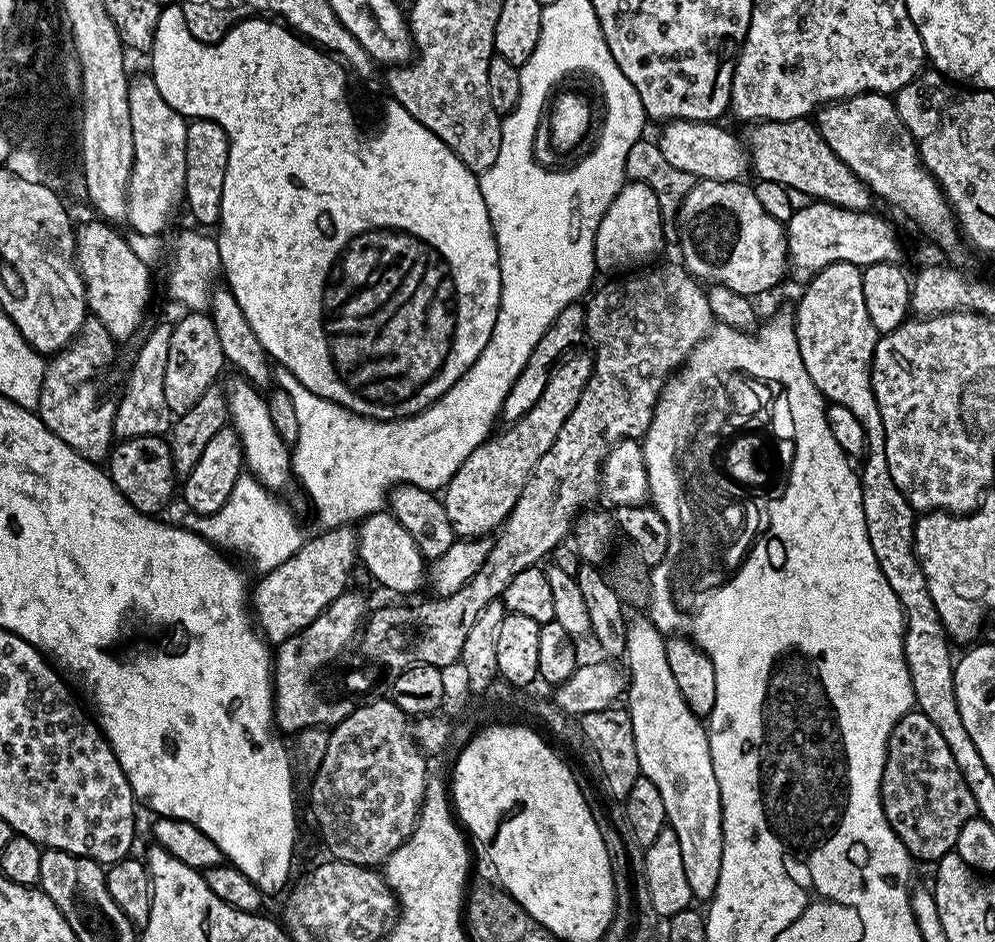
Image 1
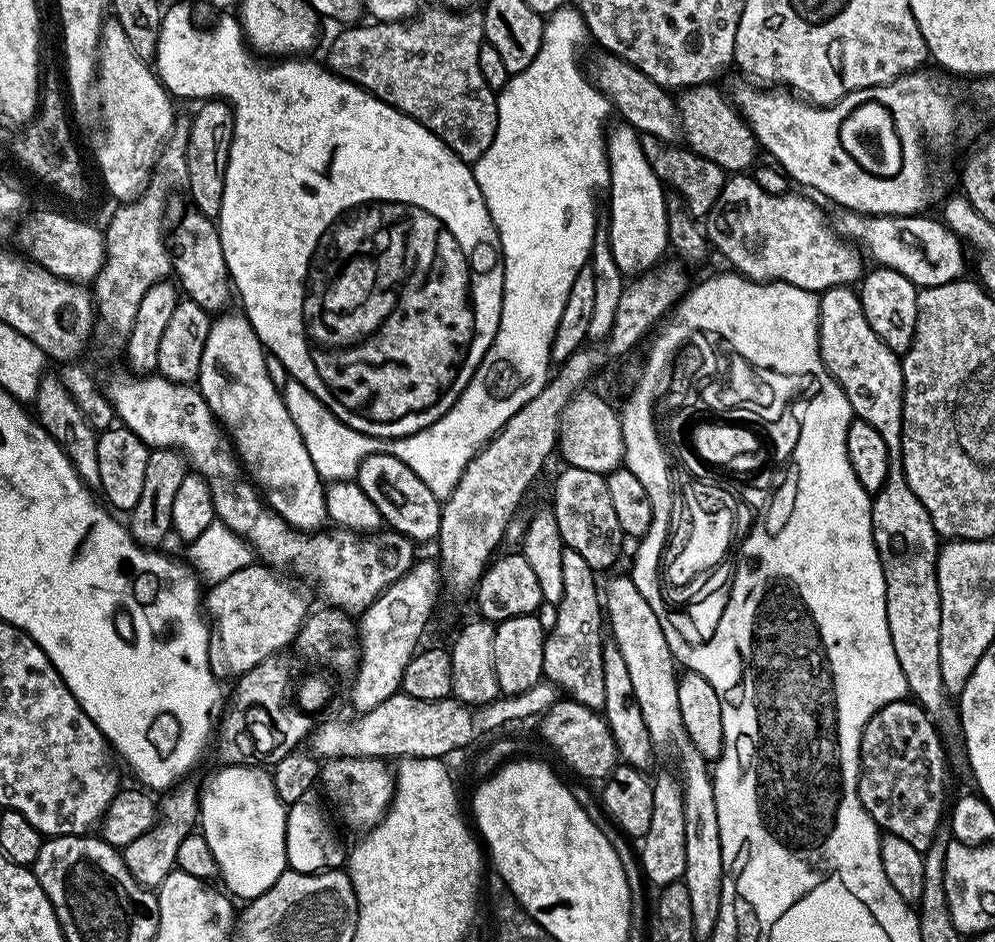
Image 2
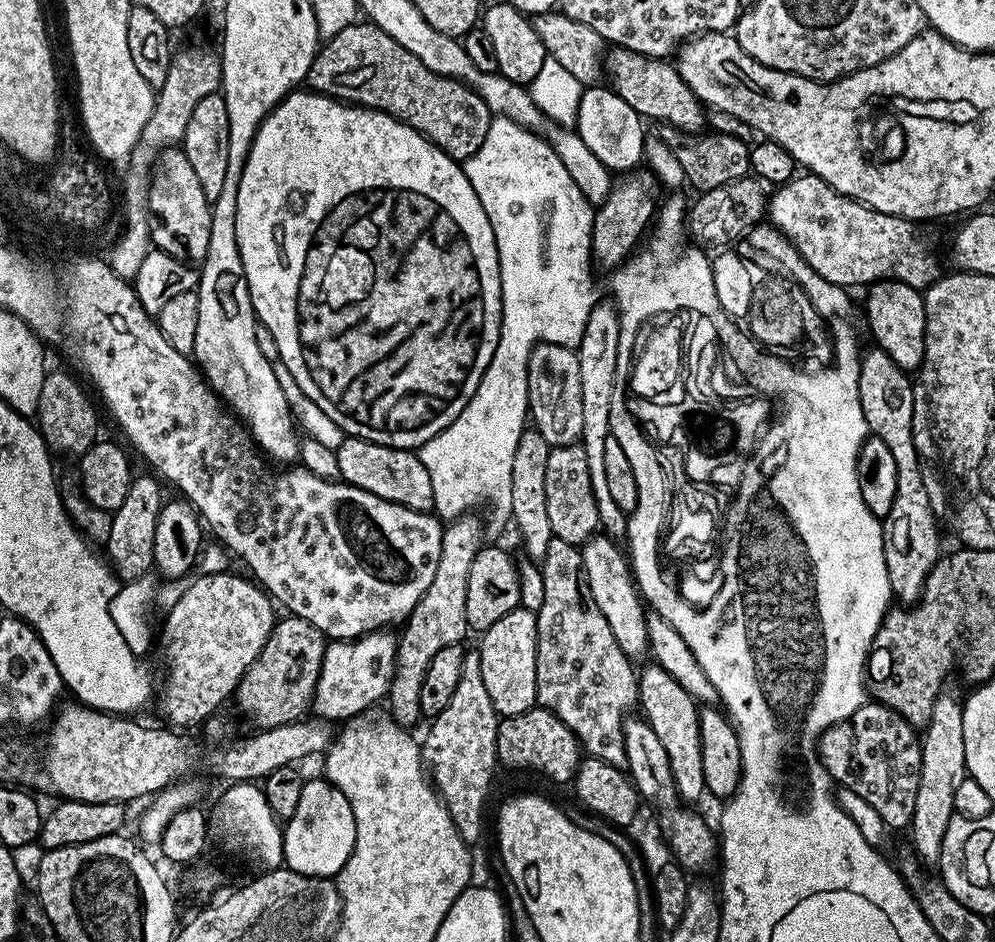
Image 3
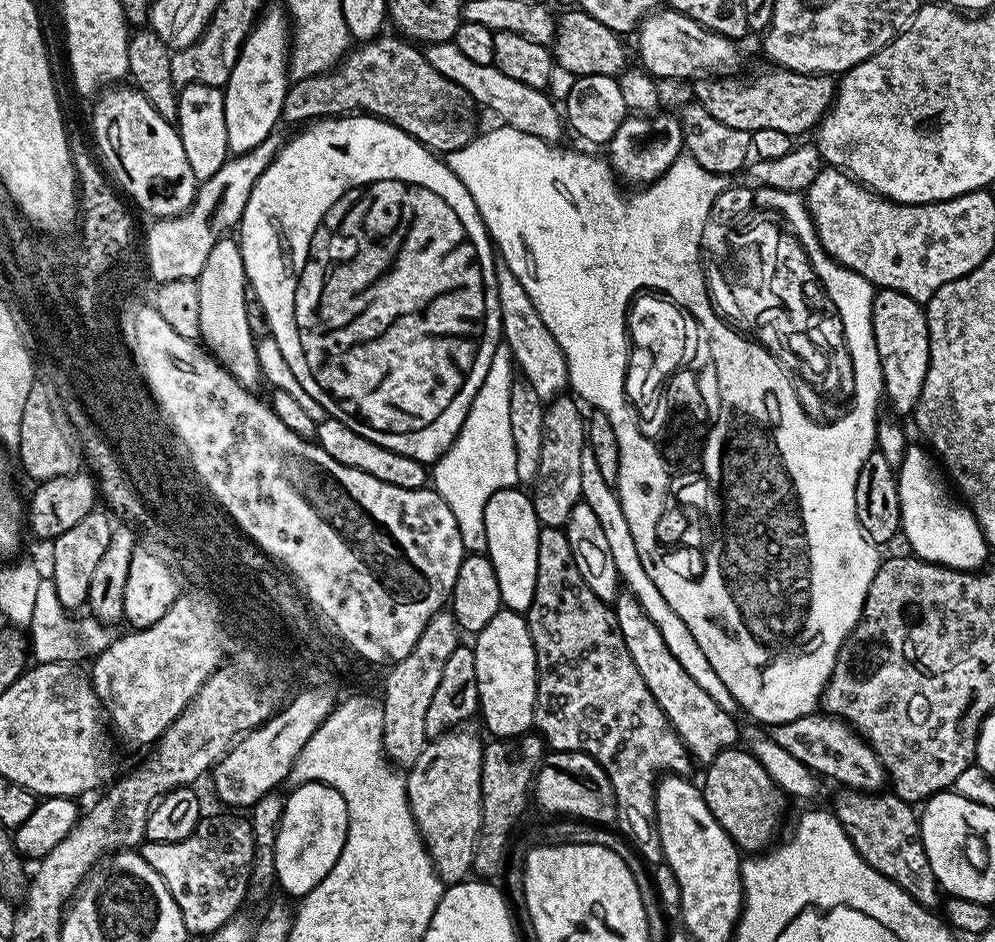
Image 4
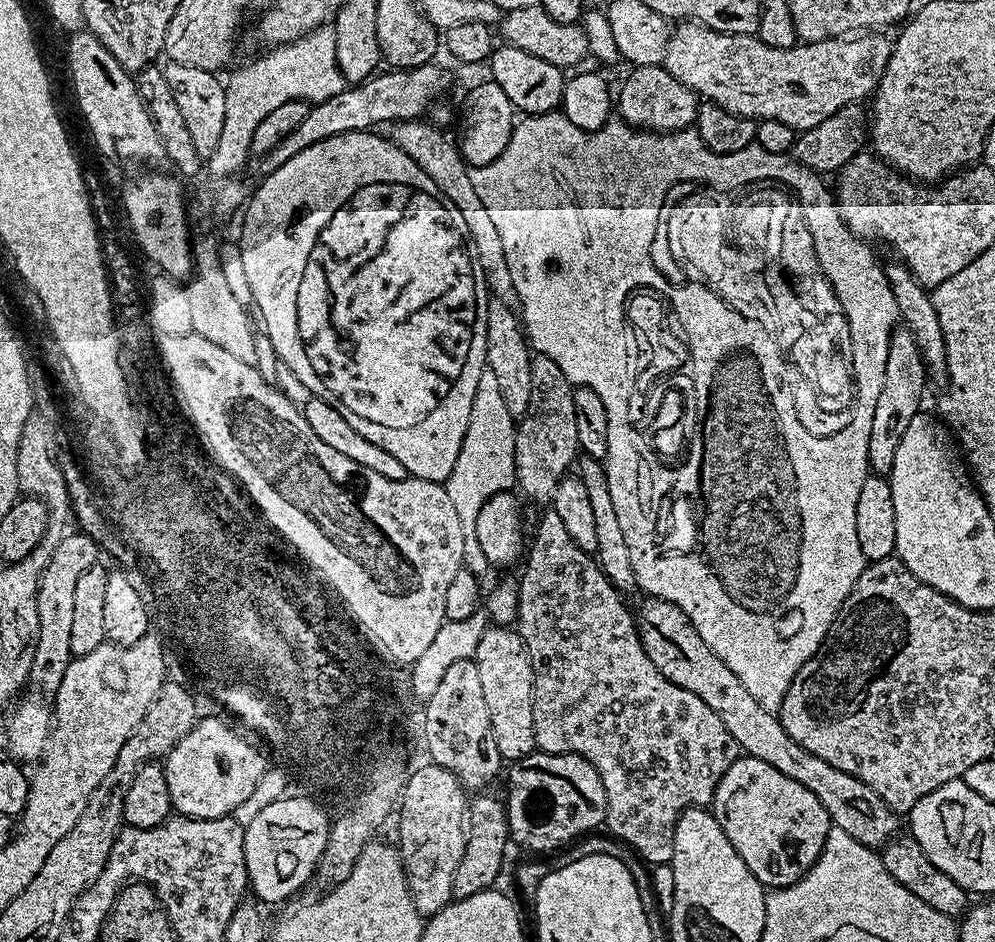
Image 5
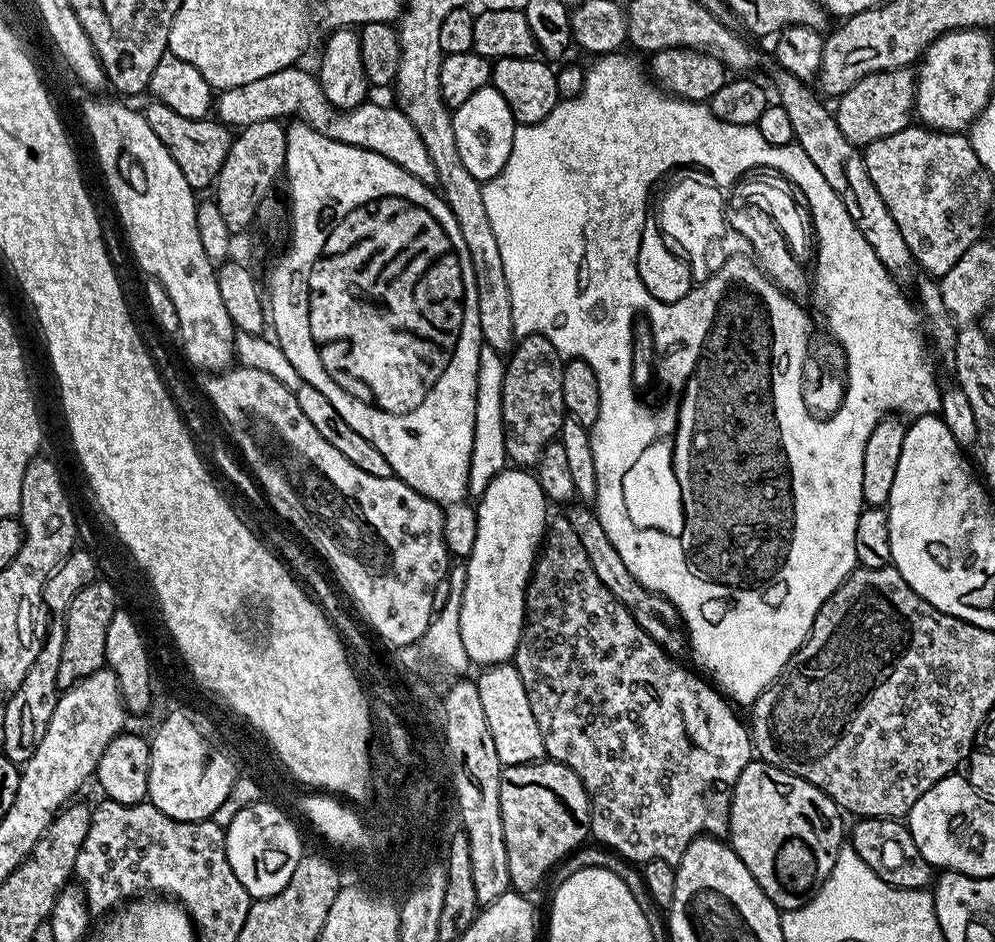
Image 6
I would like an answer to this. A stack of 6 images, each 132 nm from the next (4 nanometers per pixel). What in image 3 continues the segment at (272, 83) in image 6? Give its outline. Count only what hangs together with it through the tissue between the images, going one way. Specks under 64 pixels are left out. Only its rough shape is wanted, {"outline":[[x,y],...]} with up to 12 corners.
{"outline":[[537,344],[528,411],[552,448],[582,437],[575,351]]}

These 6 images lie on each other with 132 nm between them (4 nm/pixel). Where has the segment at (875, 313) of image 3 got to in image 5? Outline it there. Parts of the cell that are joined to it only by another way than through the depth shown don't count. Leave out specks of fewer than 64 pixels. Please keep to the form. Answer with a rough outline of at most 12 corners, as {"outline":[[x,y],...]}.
{"outline":[[897,327],[874,406],[868,466],[891,473],[921,411],[926,377],[914,334]]}

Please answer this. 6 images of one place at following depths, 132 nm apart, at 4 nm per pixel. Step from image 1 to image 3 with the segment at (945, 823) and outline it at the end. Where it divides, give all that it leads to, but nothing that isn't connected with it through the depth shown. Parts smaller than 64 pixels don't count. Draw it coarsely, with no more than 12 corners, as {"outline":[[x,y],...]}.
{"outline":[[866,702],[818,737],[818,759],[889,829],[907,829],[917,729]]}

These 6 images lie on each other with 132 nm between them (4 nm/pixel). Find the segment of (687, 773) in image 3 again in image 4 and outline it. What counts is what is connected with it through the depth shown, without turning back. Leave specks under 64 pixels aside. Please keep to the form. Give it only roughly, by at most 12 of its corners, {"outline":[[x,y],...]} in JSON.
{"outline":[[627,590],[618,630],[693,761],[741,739]]}

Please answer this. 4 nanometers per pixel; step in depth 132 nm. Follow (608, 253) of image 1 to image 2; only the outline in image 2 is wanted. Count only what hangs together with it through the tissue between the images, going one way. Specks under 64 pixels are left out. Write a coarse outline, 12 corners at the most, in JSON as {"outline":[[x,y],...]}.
{"outline":[[606,132],[608,241],[625,277],[665,259],[665,185],[641,133]]}

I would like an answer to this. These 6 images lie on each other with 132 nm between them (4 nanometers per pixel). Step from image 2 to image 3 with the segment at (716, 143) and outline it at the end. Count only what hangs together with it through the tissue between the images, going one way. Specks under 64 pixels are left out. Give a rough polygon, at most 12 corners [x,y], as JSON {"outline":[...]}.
{"outline":[[612,46],[606,72],[641,118],[705,131],[675,63]]}

